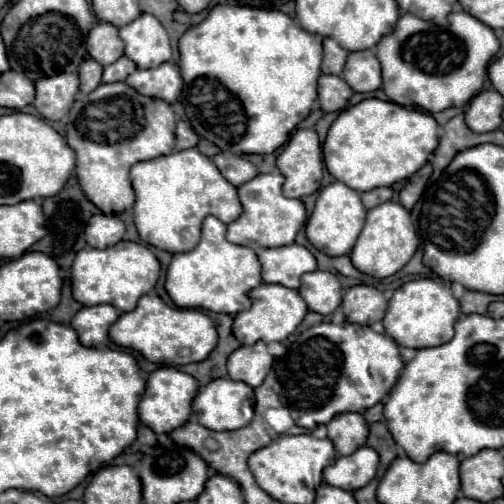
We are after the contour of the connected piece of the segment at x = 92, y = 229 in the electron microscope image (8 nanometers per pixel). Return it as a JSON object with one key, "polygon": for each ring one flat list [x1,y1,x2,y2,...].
{"polygon":[[93,215,85,227,85,241,91,247,111,247,125,235,125,223,113,215]]}

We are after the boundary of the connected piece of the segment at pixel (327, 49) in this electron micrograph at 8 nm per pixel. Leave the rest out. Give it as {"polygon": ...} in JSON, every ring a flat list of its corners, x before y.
{"polygon":[[329,37,323,39,323,65,321,65,321,71,331,73,331,75,341,75,347,55,349,53,335,39,329,39]]}

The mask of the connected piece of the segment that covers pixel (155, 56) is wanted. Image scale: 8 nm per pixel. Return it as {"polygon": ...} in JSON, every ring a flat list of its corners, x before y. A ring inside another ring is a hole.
{"polygon":[[139,15,119,29,125,43,125,55,139,67,157,67,171,59,171,43,165,27,153,15]]}

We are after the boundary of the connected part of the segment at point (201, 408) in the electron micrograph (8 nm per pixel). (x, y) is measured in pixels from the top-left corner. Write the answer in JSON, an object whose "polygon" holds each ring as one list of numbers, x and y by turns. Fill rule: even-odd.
{"polygon":[[213,379,195,395,193,413,207,429,241,429,253,419,253,389,241,381]]}

